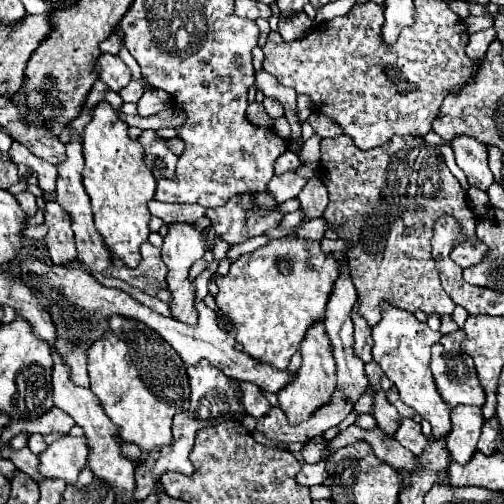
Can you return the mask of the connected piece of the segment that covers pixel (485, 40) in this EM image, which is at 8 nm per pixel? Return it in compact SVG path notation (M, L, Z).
M495 26L471 34L469 44L467 44L467 54L469 54L469 58L483 58L485 52L487 52L487 48L489 48L489 44L491 44L495 38L497 38Z

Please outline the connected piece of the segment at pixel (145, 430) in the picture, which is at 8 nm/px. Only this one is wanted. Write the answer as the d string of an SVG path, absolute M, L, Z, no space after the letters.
M113 314L107 332L87 350L91 392L99 398L105 414L119 428L125 442L153 452L173 440L173 416L187 406L189 378L179 354L149 326Z

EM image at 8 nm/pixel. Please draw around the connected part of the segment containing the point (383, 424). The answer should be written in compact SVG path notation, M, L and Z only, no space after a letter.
M380 390L375 397L375 409L373 415L380 430L385 432L390 439L394 438L401 416L396 408L389 403L383 390Z

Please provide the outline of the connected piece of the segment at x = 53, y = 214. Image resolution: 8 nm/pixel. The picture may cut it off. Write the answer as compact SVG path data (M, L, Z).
M47 202L45 224L49 226L45 242L47 242L47 248L49 248L51 262L65 266L73 260L77 260L73 230L71 230L71 218L57 202Z

